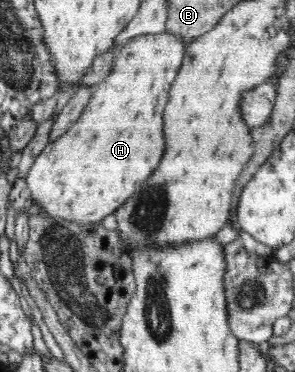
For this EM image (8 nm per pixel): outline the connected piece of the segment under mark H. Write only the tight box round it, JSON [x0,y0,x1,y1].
[24,30,185,226]

